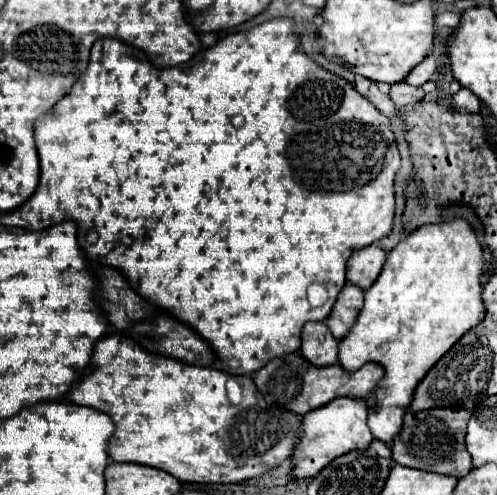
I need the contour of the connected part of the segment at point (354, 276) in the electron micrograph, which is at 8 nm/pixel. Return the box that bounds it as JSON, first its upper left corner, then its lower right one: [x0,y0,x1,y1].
[347,244,387,290]

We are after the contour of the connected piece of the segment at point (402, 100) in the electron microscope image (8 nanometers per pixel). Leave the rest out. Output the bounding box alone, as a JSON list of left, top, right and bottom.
[389,82,425,108]

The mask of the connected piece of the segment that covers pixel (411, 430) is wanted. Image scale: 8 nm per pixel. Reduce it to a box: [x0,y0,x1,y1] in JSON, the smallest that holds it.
[393,408,473,478]

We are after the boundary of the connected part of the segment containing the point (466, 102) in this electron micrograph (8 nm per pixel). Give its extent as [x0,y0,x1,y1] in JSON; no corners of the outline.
[453,88,480,114]

